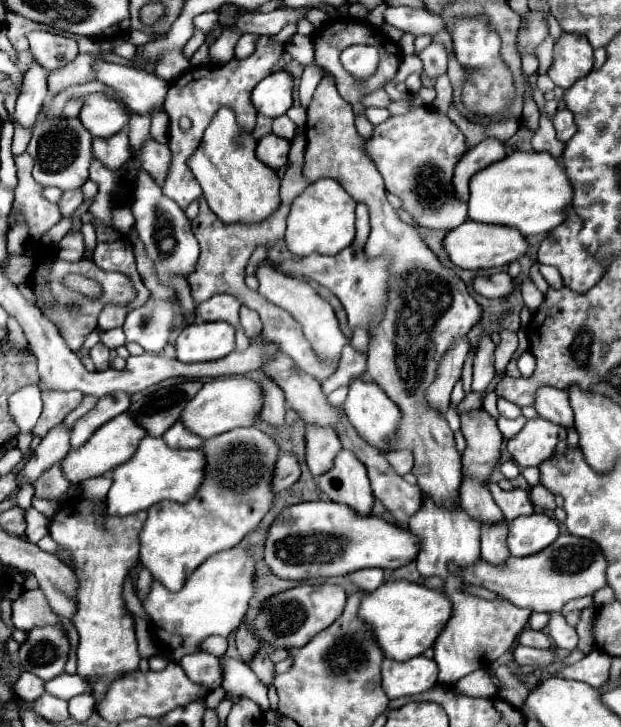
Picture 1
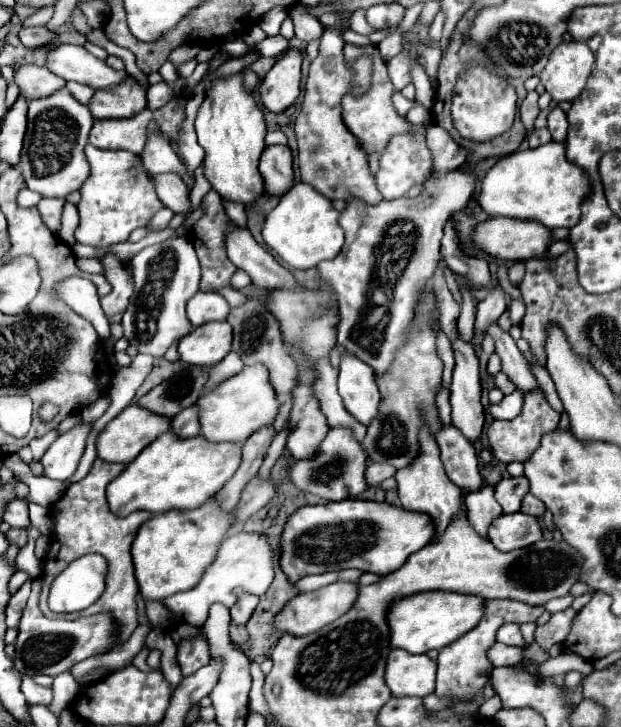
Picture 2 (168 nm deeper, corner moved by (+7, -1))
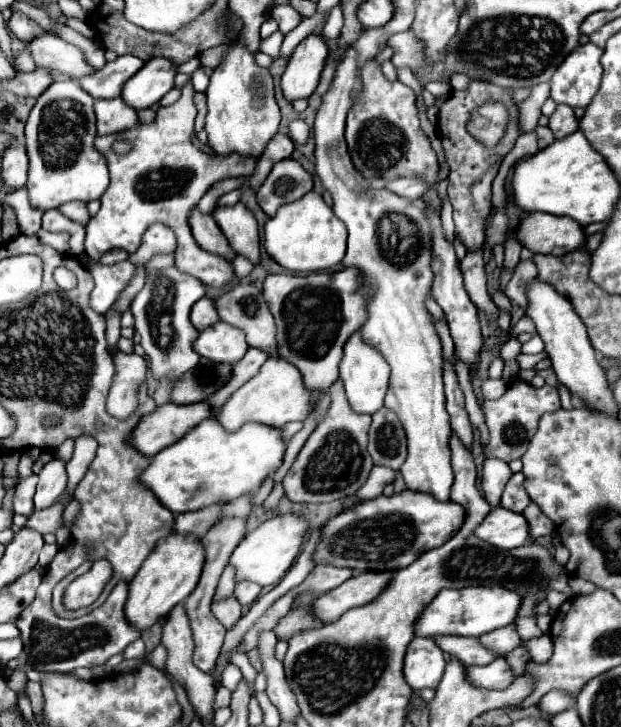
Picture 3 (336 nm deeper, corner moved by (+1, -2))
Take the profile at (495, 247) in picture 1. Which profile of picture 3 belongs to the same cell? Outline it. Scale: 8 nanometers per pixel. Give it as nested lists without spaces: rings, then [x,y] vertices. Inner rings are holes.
[[[530,213],[518,227],[524,247],[534,253],[566,255],[584,247],[586,233],[570,217],[550,217],[548,213]]]

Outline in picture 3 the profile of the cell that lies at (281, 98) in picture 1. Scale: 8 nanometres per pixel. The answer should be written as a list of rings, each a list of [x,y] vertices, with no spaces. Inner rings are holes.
[[[308,35],[292,53],[288,67],[282,75],[282,91],[290,101],[308,99],[320,81],[322,69],[326,65],[328,45],[320,35]]]

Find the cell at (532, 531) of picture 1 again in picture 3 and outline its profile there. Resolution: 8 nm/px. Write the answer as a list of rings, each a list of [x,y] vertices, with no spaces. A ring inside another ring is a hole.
[[[494,507],[486,515],[486,519],[476,527],[474,535],[500,549],[522,547],[530,537],[524,515],[504,507]]]

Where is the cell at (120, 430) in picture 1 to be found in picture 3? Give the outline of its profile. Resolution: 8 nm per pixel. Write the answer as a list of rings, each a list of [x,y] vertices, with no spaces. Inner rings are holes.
[[[206,401],[194,405],[162,405],[138,423],[130,437],[130,445],[148,457],[154,457],[164,447],[170,447],[174,441],[182,439],[182,435],[194,429],[194,425],[210,419],[210,413],[212,409]]]

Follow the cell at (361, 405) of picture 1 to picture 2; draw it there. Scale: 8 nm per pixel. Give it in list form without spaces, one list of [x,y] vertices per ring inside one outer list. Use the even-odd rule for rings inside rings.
[[[338,348],[342,354],[338,392],[344,400],[346,410],[364,426],[368,426],[376,418],[380,404],[380,392],[374,382],[374,372],[372,368],[368,368],[368,364],[352,356],[346,348]]]

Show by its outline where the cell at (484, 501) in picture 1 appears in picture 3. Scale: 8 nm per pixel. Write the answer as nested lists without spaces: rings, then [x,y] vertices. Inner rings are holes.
[[[444,359],[444,391],[446,391],[446,411],[450,415],[450,425],[462,443],[470,449],[472,445],[472,425],[468,421],[468,413],[464,407],[464,393],[458,385],[454,365]]]

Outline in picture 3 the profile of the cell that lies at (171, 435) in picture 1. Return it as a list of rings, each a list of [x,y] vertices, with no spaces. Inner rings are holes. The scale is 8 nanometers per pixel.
[[[250,347],[248,353],[246,353],[238,363],[234,363],[232,379],[230,379],[222,389],[218,389],[218,393],[214,393],[214,395],[210,395],[210,397],[206,399],[206,401],[210,403],[210,407],[214,409],[214,413],[216,413],[216,409],[220,409],[222,403],[226,403],[226,399],[228,399],[240,385],[244,385],[250,377],[254,377],[254,373],[260,369],[260,365],[262,365],[266,359],[268,359],[268,357],[266,357],[266,353],[262,353],[262,349]]]

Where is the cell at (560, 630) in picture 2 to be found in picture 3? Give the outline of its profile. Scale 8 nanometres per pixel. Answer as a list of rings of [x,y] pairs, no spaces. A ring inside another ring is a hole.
[[[518,617],[518,619],[514,621],[514,625],[516,625],[516,631],[518,631],[518,635],[520,635],[522,641],[534,639],[534,637],[542,635],[542,631],[538,629],[534,617]]]

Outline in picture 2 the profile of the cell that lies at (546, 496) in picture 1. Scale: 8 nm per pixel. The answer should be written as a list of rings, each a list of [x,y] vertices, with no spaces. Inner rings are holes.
[[[526,494],[526,496],[524,496],[524,500],[522,500],[522,512],[528,512],[528,514],[532,514],[532,516],[542,516],[544,510],[546,510],[546,506],[544,506],[542,500],[538,500],[538,498],[532,496],[532,494]]]

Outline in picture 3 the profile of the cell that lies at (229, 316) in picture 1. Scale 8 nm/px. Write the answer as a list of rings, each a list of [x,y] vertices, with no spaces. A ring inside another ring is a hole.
[[[202,297],[196,305],[192,305],[192,325],[198,329],[198,331],[204,331],[208,329],[210,325],[218,323],[220,317],[216,313],[216,307],[214,307],[214,301],[208,299],[208,297]]]

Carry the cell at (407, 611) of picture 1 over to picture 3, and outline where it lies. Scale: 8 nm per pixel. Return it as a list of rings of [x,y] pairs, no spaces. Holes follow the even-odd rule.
[[[500,585],[490,587],[464,587],[464,589],[442,589],[434,601],[424,609],[422,617],[416,621],[418,637],[438,637],[438,635],[458,635],[458,633],[490,633],[494,629],[510,625],[520,611],[522,595]]]

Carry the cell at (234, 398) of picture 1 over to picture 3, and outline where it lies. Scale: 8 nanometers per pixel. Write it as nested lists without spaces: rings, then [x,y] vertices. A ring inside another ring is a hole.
[[[270,357],[270,361],[266,361],[250,381],[246,381],[240,389],[236,389],[230,395],[230,399],[218,413],[218,419],[228,431],[230,429],[234,431],[248,421],[258,421],[272,427],[284,427],[290,421],[304,421],[310,415],[314,403],[316,397],[312,395],[310,389],[306,389],[298,369],[282,357]]]

